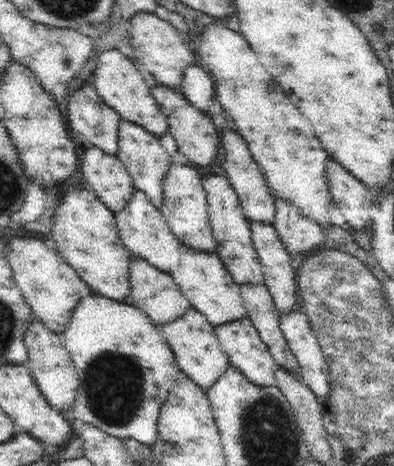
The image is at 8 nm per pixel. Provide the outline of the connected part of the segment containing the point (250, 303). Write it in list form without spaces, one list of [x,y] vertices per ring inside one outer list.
[[[244,285],[241,290],[249,319],[273,356],[277,364],[276,370],[282,370],[284,374],[298,378],[300,376],[298,360],[286,342],[282,330],[283,316],[276,309],[269,289],[266,285],[260,287]]]

